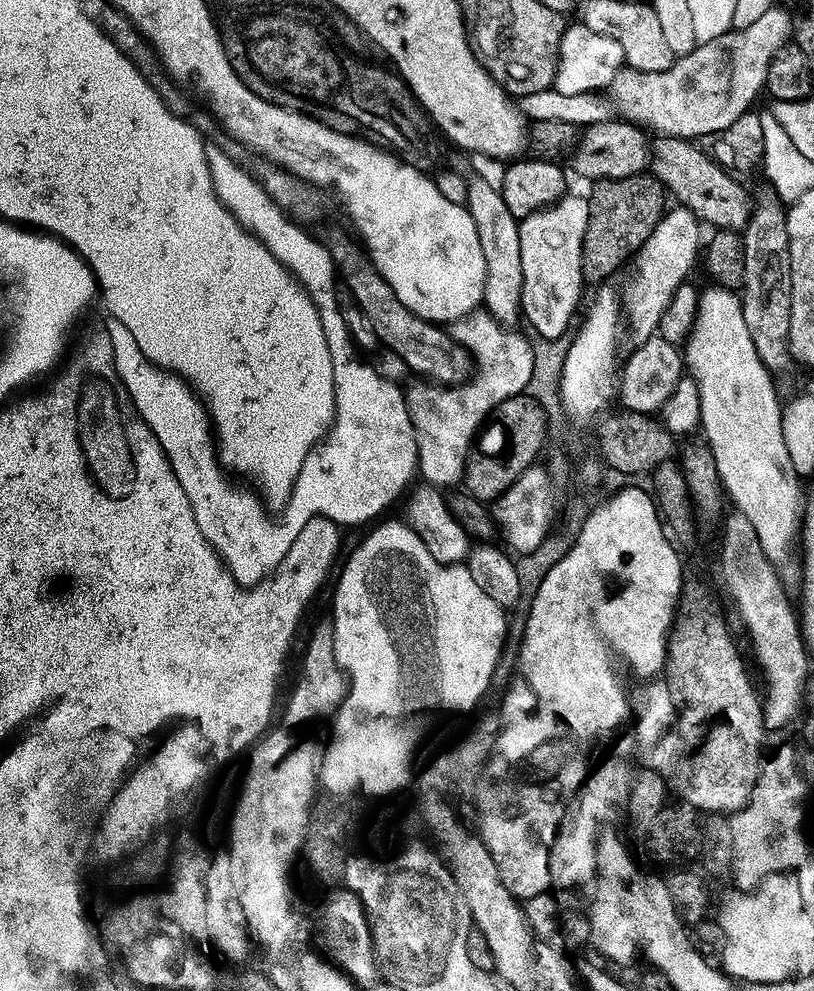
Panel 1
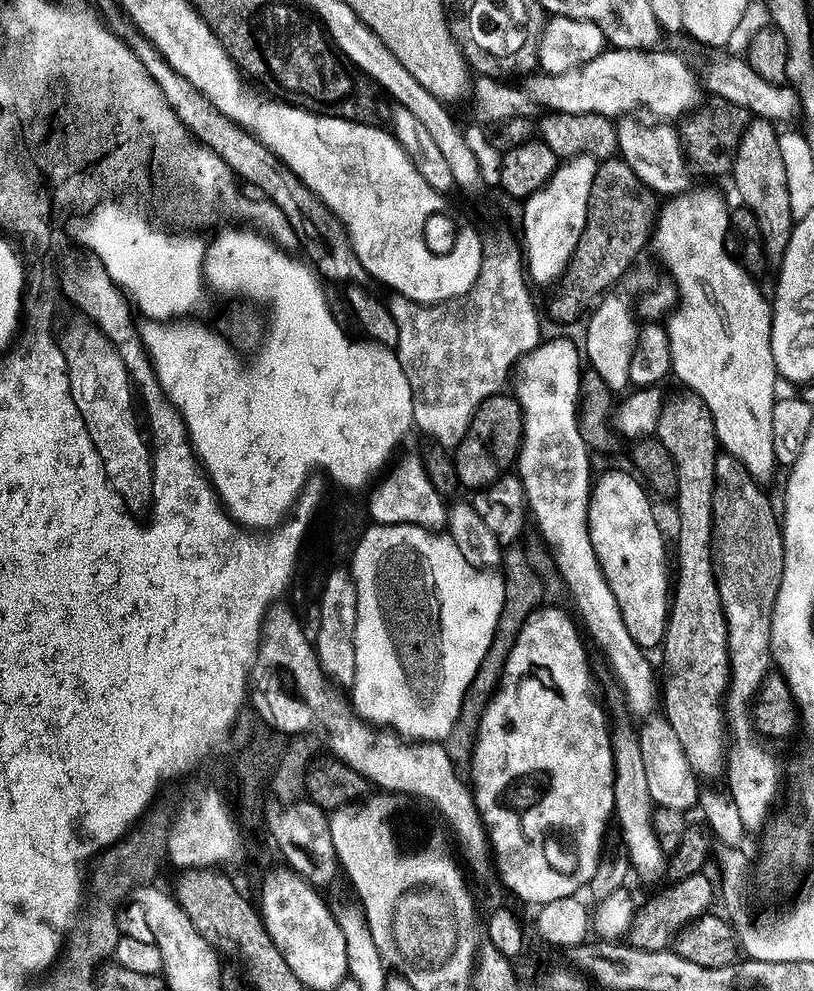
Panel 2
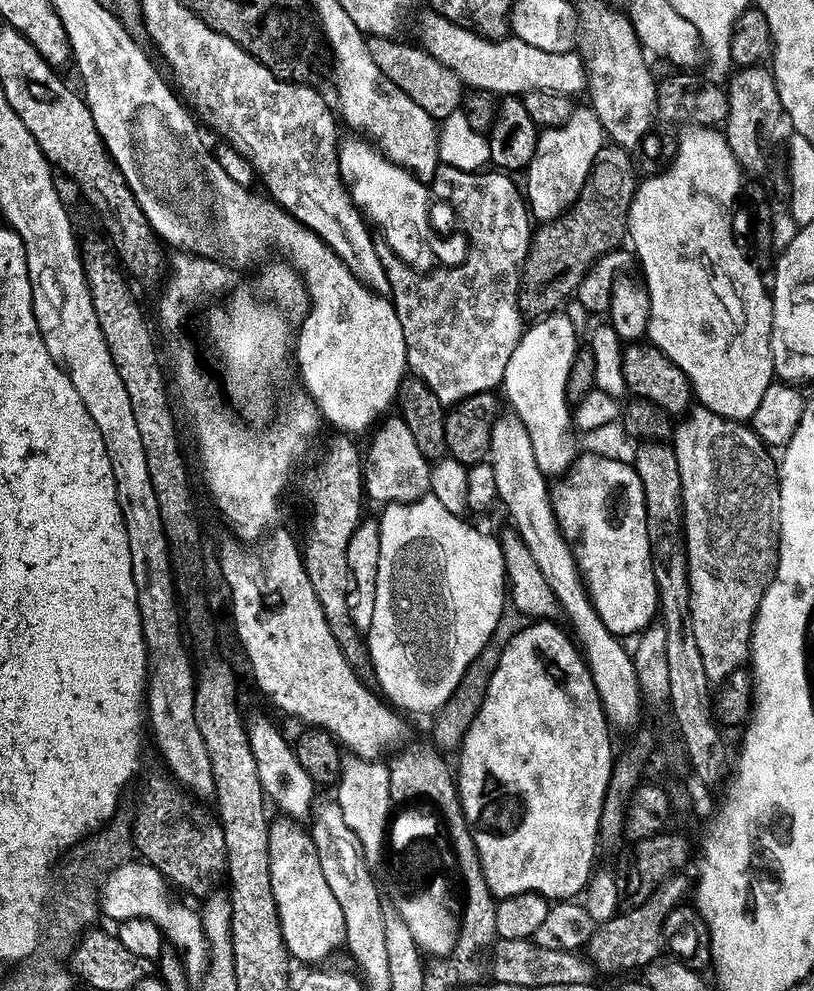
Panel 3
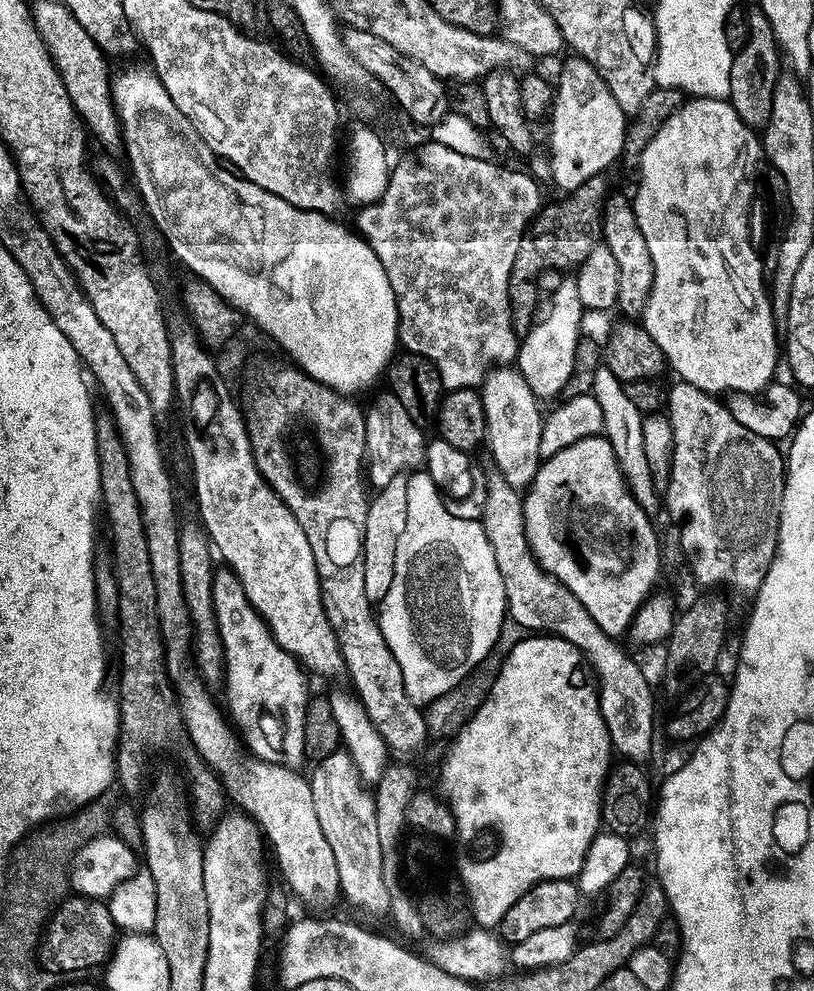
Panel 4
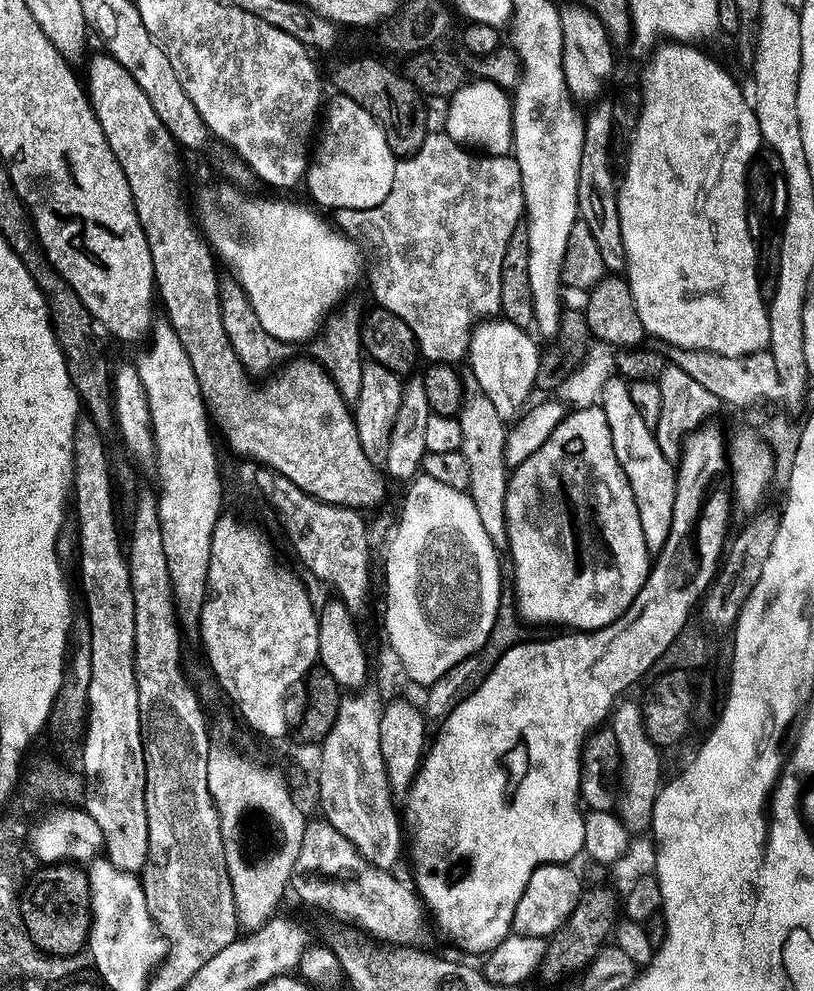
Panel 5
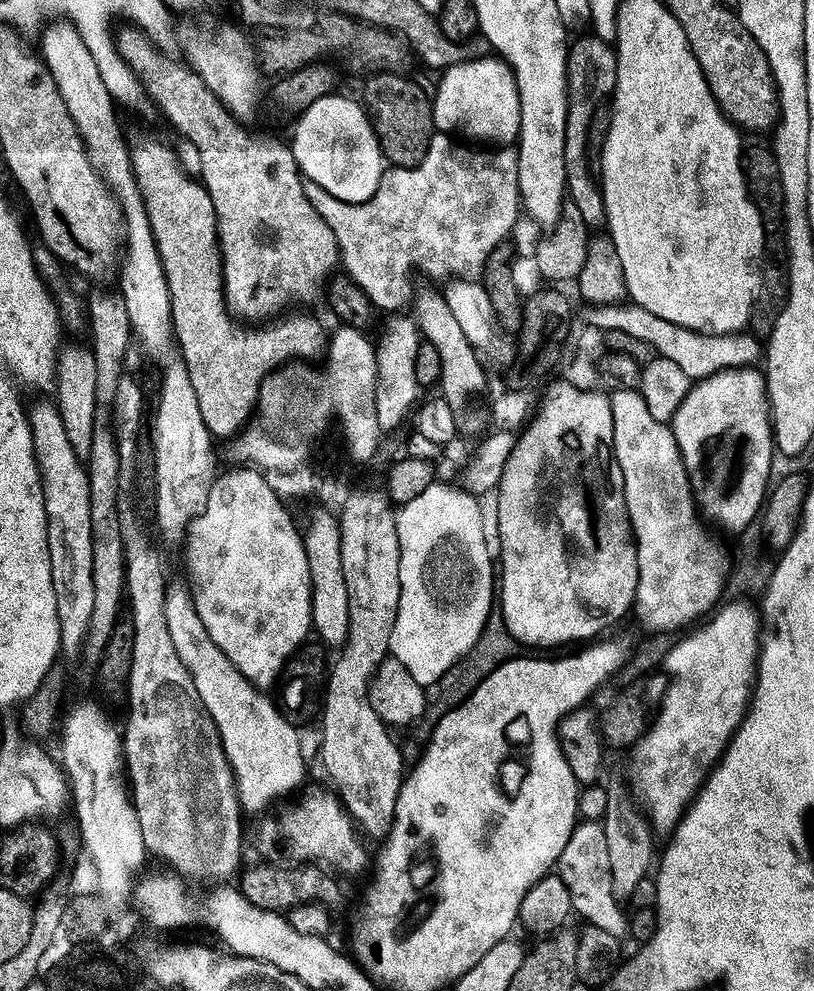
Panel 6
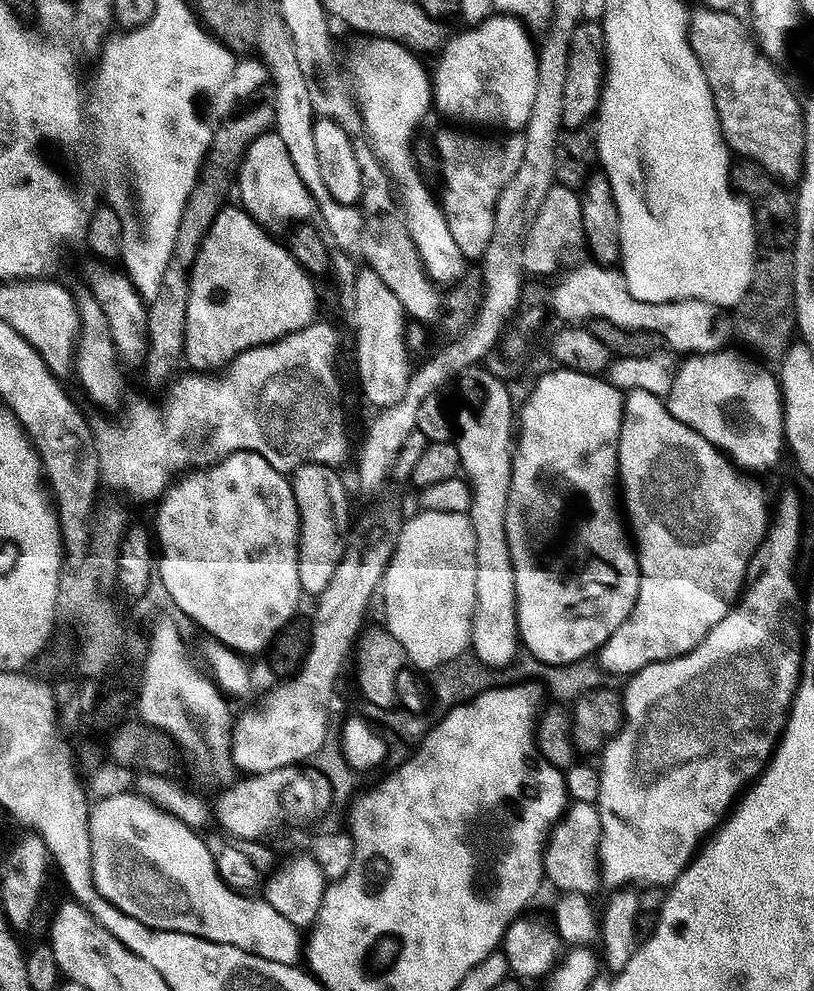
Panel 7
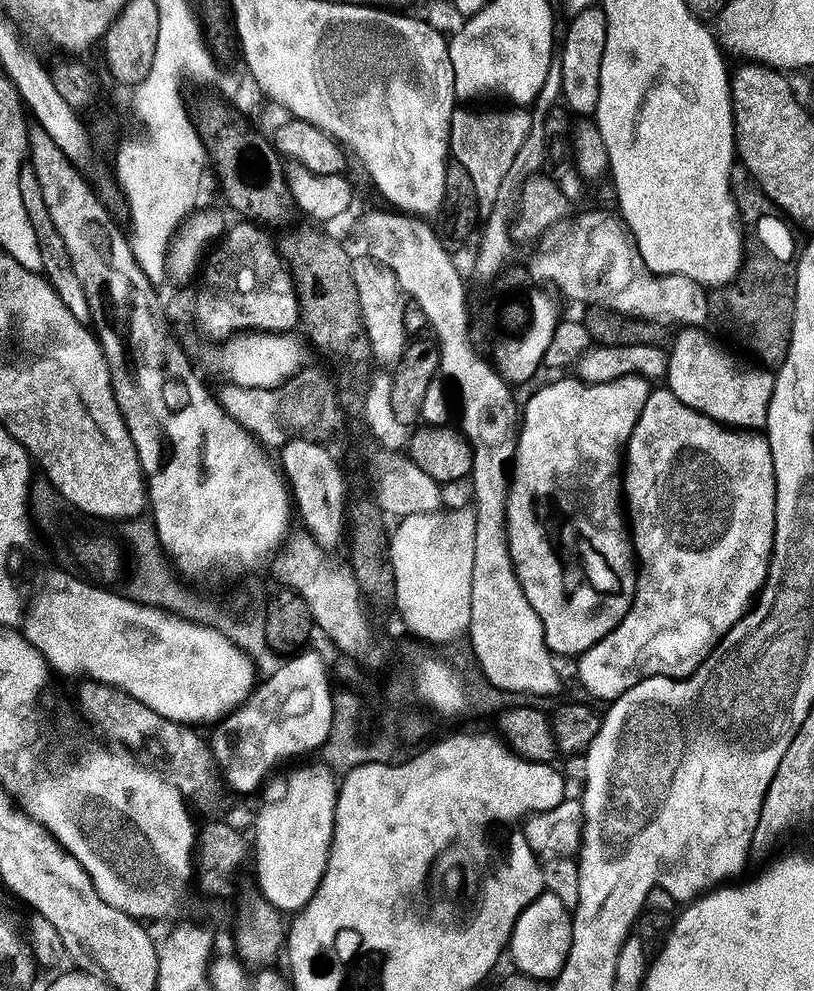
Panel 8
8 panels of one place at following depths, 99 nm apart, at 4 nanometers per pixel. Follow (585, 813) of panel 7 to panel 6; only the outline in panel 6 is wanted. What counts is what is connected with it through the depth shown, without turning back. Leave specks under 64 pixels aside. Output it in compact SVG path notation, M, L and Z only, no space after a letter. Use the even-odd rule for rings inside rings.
M579 821L575 830L571 832L571 838L562 850L556 867L556 874L566 884L566 889L572 895L572 912L591 927L624 938L629 935L629 913L620 909L621 901L614 894L614 885L611 882L610 850L607 849L606 834L601 821Z

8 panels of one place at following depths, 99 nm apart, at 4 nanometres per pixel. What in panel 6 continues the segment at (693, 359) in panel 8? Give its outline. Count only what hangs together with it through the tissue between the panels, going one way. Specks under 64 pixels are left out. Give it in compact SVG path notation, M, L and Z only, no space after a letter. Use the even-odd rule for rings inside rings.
M756 366L727 368L704 380L695 381L672 416L670 427L680 447L701 517L705 521L713 520L718 527L728 532L747 533L748 527L764 507L773 479L772 413L768 407L768 387L763 371Z

